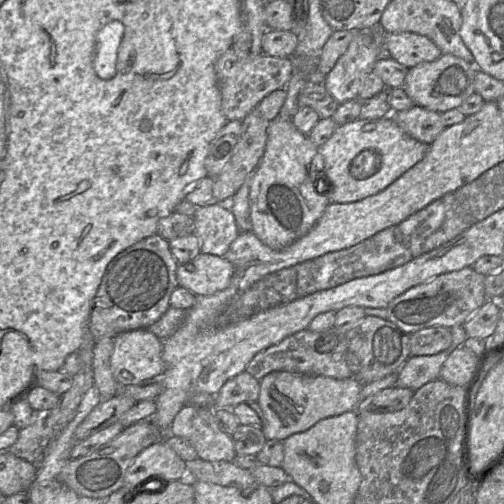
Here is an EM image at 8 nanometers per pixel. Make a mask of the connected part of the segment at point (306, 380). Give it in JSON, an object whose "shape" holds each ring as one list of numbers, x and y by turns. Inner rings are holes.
{"shape":[[274,371,260,380,258,404,263,412,261,430,267,440,284,441,289,436,304,432,318,421,355,410,360,402,362,384,353,376,335,379,322,375,305,375]]}

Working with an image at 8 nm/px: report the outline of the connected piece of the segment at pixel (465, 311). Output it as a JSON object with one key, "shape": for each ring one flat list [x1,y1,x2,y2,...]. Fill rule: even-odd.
{"shape":[[469,266,458,271,440,274,411,287,389,303,386,308,387,320,408,334,432,326,462,326,487,300,484,292,485,276]]}

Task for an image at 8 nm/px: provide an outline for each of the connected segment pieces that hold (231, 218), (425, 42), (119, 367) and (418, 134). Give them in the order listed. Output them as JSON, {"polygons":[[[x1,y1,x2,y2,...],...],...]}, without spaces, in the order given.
{"polygons":[[[217,202,197,208,194,216,195,234,200,240,200,252,223,257,240,231,235,216,226,202]],[[386,32,384,43,390,56,407,68,443,54,431,39,415,32]],[[147,329,118,334,113,339,111,369,120,387,160,378,165,371,163,341]],[[419,105,392,111,390,116,407,134,426,144,431,144,446,128,441,113]]]}

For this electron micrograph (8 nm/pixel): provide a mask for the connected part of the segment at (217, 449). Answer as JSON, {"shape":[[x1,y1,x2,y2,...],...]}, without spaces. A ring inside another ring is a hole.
{"shape":[[185,405,168,432,189,441,201,460,230,462,237,455,232,437,218,427,213,408]]}

